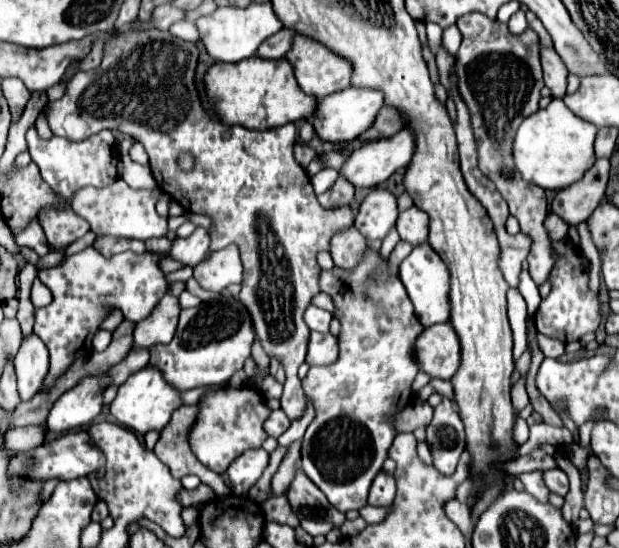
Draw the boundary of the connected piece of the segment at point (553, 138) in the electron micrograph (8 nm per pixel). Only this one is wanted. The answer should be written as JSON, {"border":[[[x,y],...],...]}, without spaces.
{"border":[[[553,99],[545,109],[539,109],[521,123],[513,143],[515,167],[525,181],[543,189],[569,187],[571,183],[579,181],[585,175],[585,171],[593,167],[595,135],[597,127],[593,123],[579,119],[563,105],[561,99]]]}

